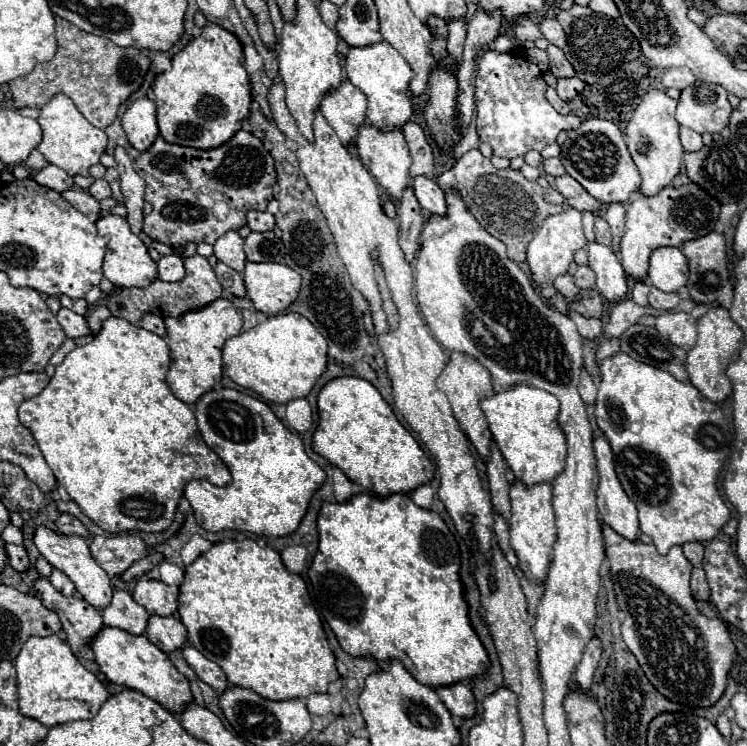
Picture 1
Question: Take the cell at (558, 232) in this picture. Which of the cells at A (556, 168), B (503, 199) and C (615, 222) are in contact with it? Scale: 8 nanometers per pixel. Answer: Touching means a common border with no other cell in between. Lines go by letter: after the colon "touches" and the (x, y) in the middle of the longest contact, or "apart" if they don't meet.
A: apart
B: touches (537, 231)
C: apart

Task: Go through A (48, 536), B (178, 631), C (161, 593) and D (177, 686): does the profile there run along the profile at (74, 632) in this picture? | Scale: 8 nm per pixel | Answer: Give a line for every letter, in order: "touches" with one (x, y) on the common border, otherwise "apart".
A: touches (91, 604)
B: apart
C: apart
D: touches (94, 635)

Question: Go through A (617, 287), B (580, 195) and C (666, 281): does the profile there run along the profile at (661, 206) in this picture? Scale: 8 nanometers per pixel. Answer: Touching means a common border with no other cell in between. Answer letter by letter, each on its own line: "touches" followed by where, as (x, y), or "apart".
A: touches (622, 264)
B: apart
C: touches (653, 251)

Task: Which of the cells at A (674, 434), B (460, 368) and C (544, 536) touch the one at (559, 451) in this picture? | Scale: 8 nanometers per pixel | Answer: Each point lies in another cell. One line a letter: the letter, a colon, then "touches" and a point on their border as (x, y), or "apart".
A: apart
B: touches (485, 417)
C: touches (531, 485)

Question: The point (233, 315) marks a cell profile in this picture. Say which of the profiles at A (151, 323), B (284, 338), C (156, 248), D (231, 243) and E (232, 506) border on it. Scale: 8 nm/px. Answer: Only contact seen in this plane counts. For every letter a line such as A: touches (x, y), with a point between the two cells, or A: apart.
A: touches (165, 328)
B: touches (222, 348)
C: apart
D: apart
E: touches (203, 395)

